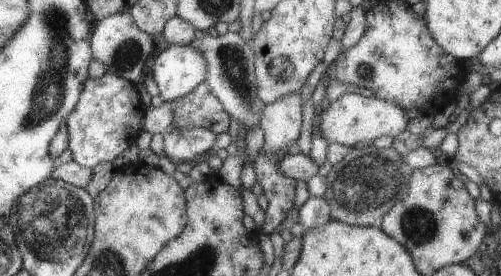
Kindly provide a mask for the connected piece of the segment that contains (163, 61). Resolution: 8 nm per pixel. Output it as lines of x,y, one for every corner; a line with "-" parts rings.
170,45
153,63
154,80
164,102
184,97
205,82
205,57
191,45

